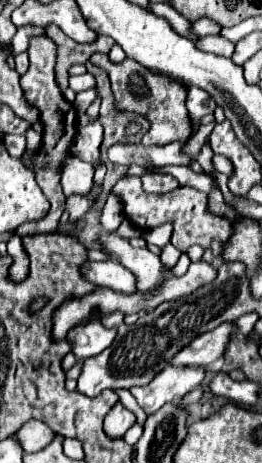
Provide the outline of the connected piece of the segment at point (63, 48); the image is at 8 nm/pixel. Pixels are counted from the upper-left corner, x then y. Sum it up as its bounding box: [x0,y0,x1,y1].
[46,25,116,91]

